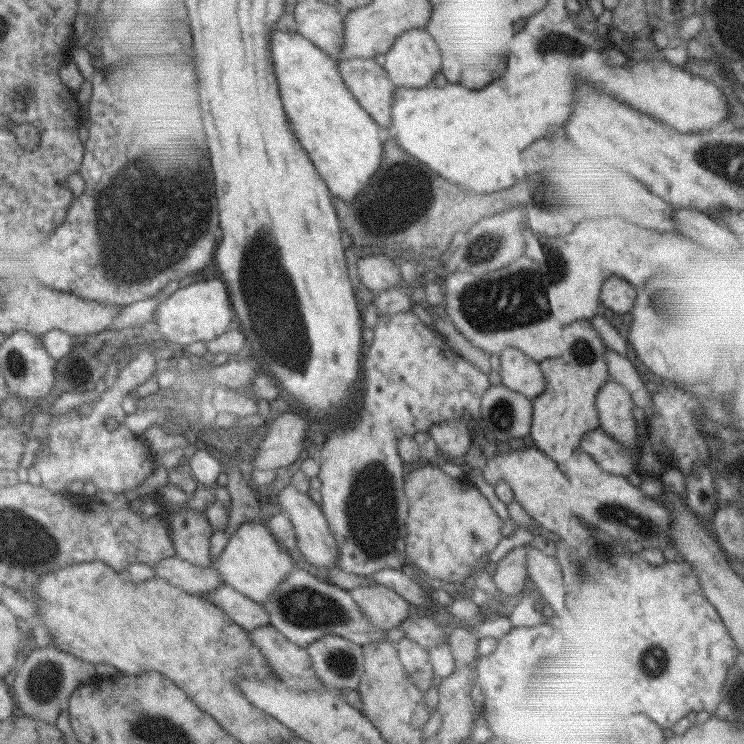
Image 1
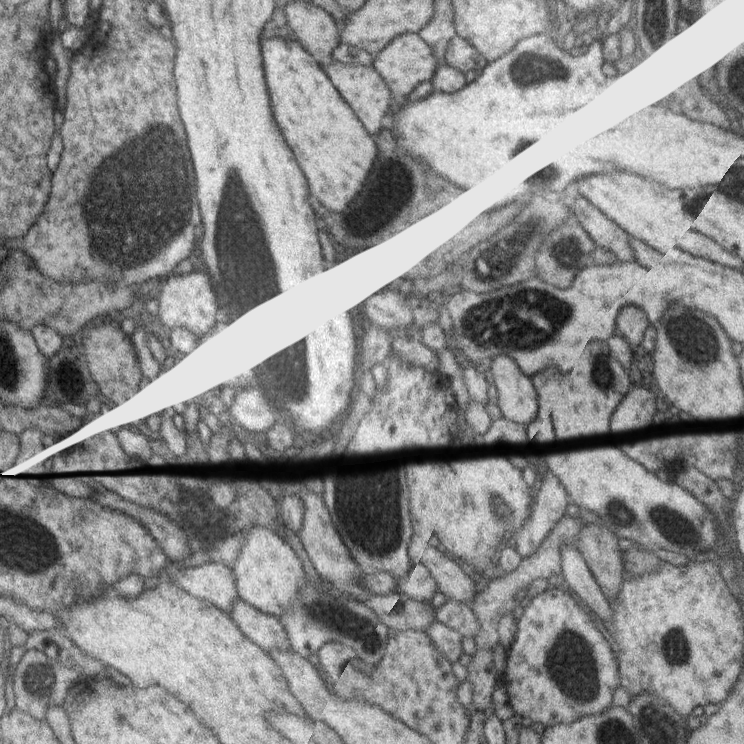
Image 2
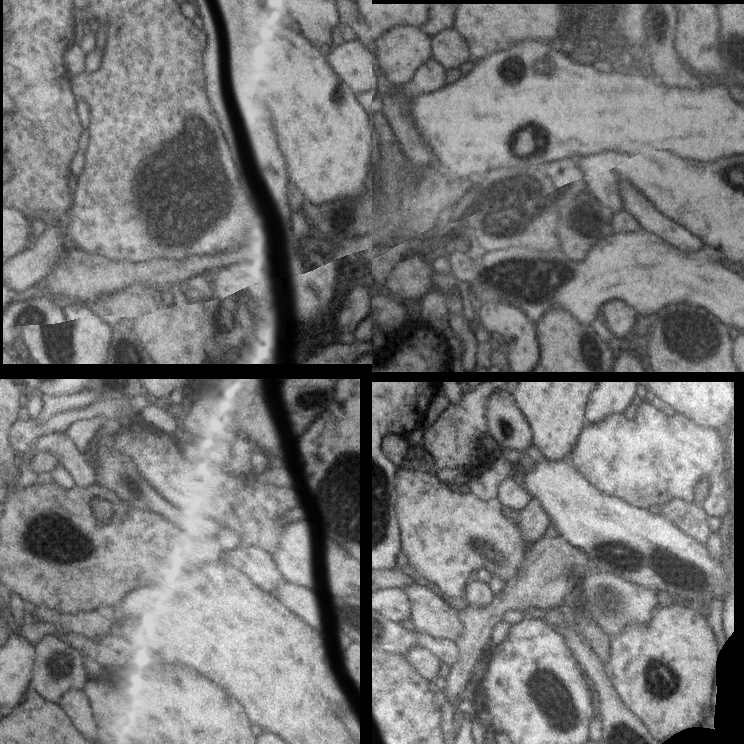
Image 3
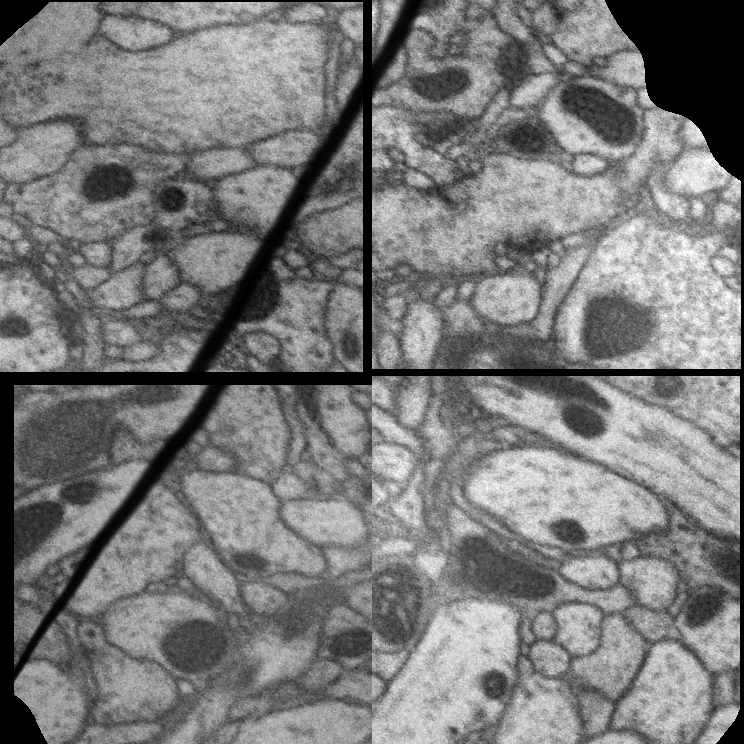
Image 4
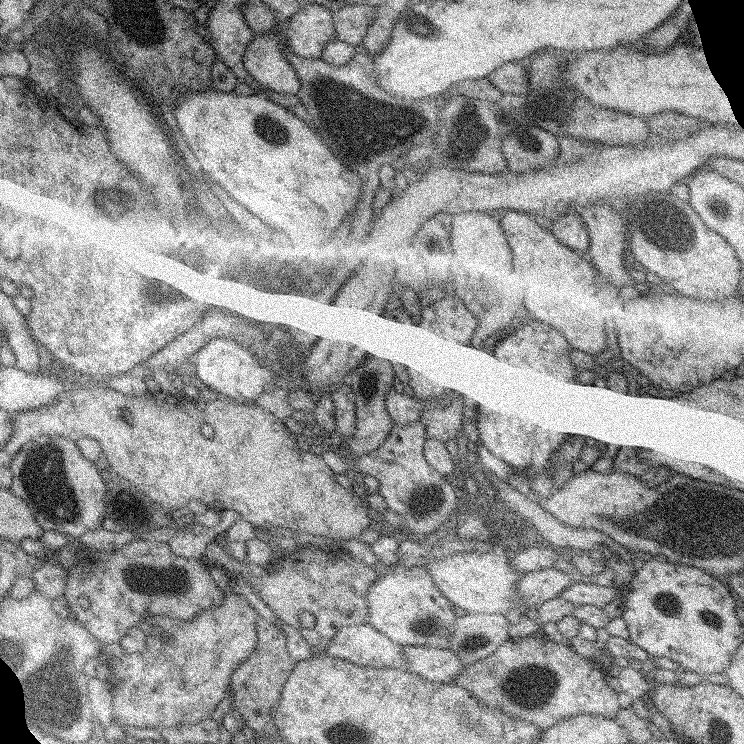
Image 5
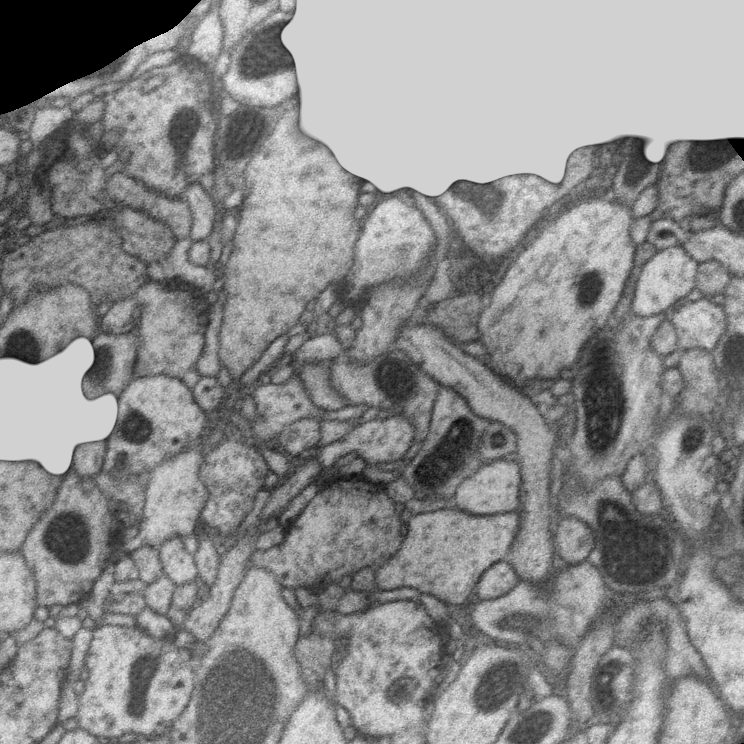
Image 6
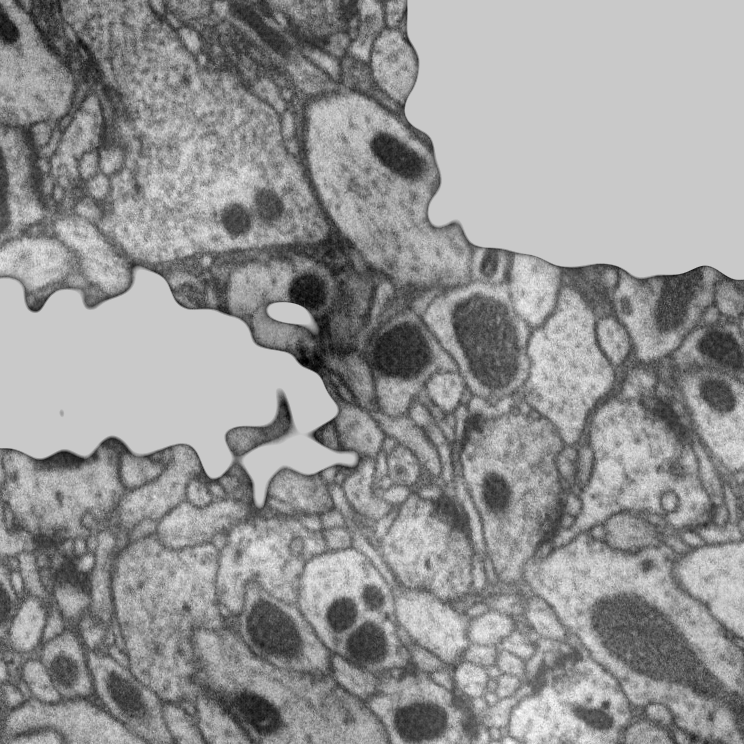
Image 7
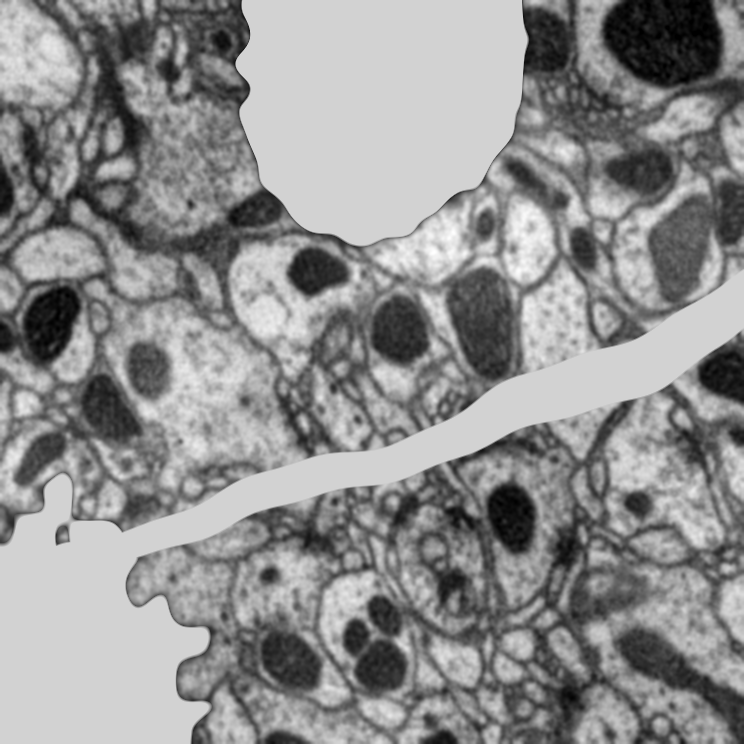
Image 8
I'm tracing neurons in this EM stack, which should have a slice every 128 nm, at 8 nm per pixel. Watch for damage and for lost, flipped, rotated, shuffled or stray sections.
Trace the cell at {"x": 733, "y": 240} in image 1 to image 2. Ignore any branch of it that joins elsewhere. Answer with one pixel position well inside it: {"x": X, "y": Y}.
{"x": 691, "y": 242}

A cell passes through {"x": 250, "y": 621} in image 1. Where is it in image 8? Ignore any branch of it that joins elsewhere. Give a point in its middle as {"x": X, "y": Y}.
{"x": 387, "y": 716}

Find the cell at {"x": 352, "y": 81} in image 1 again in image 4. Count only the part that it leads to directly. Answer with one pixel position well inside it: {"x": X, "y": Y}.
{"x": 594, "y": 572}

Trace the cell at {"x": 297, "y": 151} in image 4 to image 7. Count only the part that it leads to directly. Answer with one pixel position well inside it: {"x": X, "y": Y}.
{"x": 279, "y": 633}

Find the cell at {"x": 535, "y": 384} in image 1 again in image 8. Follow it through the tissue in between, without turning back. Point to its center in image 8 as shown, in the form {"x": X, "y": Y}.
{"x": 529, "y": 250}

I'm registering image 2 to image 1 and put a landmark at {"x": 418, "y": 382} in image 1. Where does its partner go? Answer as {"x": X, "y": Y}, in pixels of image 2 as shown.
{"x": 415, "y": 416}

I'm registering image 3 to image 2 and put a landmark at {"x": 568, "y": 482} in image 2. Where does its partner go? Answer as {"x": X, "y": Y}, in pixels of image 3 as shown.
{"x": 542, "y": 512}

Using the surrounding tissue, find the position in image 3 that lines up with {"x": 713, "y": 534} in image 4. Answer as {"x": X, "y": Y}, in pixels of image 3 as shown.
{"x": 254, "y": 5}

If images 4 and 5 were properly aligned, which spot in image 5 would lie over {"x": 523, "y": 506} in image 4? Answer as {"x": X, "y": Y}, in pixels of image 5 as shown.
{"x": 291, "y": 163}

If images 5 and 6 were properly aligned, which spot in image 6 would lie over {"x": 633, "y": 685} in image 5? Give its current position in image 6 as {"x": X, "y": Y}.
{"x": 63, "y": 624}

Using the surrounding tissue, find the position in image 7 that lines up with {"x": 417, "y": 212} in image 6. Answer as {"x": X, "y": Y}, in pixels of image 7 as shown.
{"x": 241, "y": 270}

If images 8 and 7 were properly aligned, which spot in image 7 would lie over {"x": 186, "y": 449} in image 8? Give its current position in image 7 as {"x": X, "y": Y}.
{"x": 191, "y": 461}

